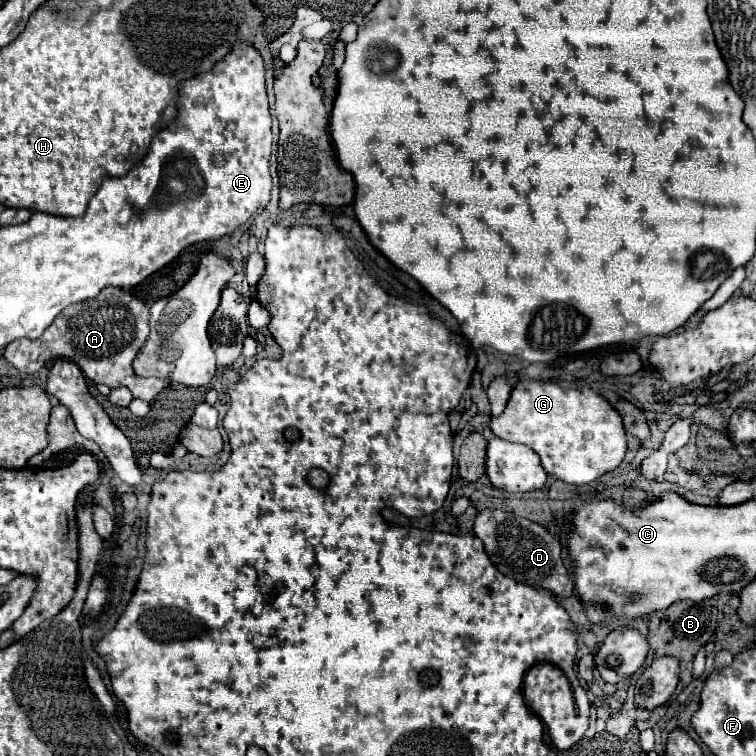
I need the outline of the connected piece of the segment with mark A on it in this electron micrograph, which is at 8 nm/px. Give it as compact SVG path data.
M106 287L100 291L98 297L70 305L70 309L62 311L62 317L54 321L40 339L18 339L12 341L4 349L4 359L24 373L36 373L44 367L46 359L54 357L66 357L74 361L86 379L90 379L96 385L108 385L110 389L116 387L128 387L134 397L140 397L144 401L152 401L164 387L168 387L168 381L160 381L154 377L138 377L132 369L132 361L138 355L138 349L144 345L148 335L148 307L134 295L118 289L118 287Z

